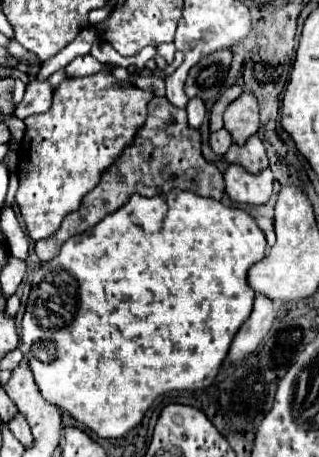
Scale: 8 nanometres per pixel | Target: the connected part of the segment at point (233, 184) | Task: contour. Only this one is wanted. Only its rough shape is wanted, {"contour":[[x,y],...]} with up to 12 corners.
{"contour":[[227,165],[225,193],[247,205],[265,205],[273,193],[273,173],[257,175]]}

